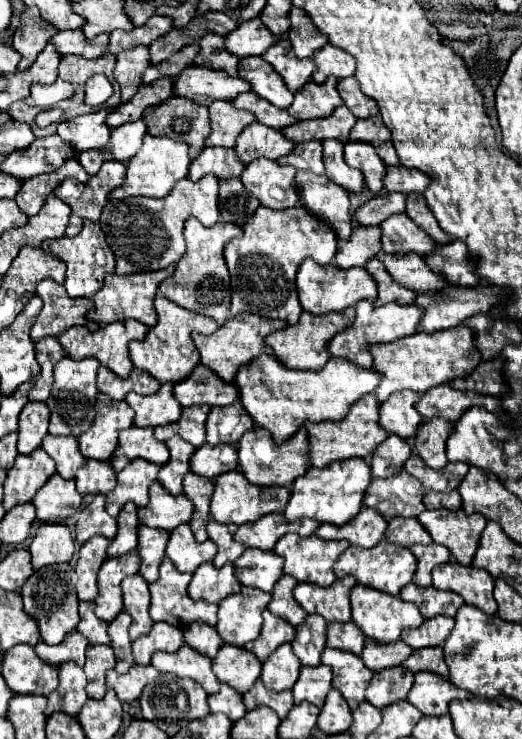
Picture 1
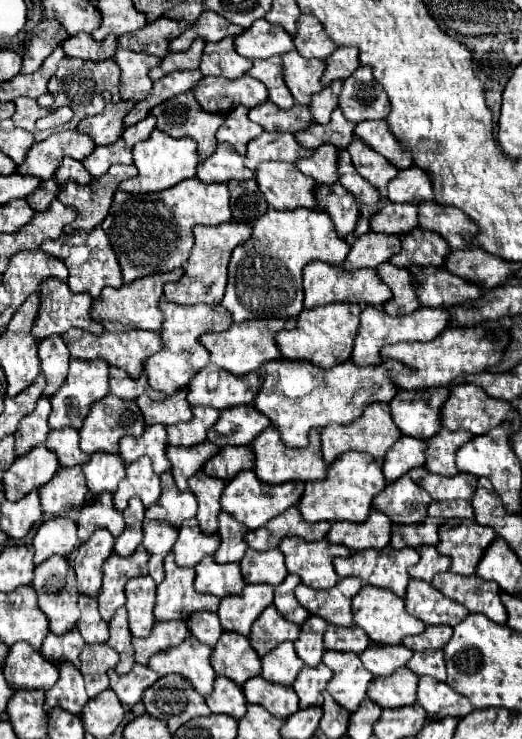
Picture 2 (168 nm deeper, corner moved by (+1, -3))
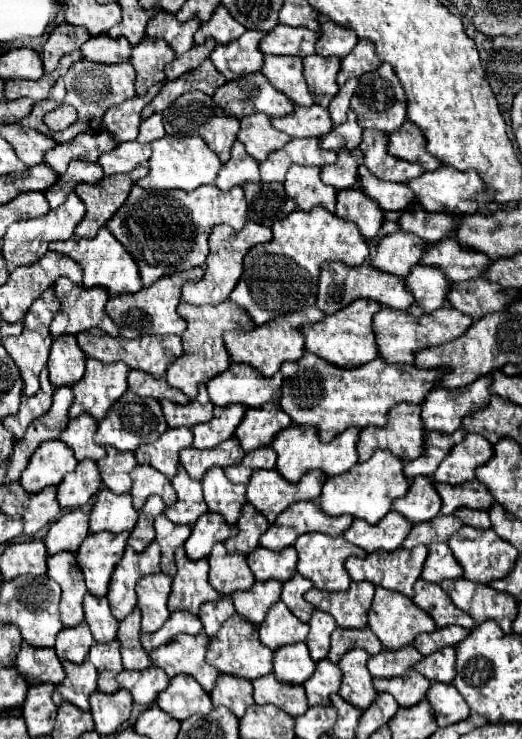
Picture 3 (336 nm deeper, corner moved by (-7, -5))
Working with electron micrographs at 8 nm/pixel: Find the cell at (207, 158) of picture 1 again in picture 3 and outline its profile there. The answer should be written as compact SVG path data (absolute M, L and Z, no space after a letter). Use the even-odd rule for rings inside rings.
M237 141L231 151L231 159L221 167L215 185L221 191L229 191L235 185L243 185L247 181L259 181L259 163L251 159L245 147Z

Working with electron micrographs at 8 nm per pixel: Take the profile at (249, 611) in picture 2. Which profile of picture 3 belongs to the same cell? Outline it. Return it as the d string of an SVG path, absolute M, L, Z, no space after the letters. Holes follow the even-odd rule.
M271 579L271 581L255 581L255 585L247 591L235 591L231 597L237 613L249 619L251 623L259 625L265 619L269 607L275 601L279 601L281 587L283 587L281 581Z

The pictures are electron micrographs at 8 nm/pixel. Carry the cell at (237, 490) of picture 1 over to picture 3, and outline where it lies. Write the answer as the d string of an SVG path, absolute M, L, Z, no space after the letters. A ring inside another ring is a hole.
M277 469L253 471L247 485L247 501L253 503L253 507L257 507L269 523L273 523L291 503L319 499L325 479L327 475L323 471L309 471L299 483L289 483L277 473Z

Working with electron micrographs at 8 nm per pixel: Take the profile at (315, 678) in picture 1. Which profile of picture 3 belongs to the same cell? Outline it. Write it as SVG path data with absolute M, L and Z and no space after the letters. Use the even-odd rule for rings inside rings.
M327 659L315 665L315 673L303 683L307 691L307 703L313 707L315 703L325 703L329 705L329 695L337 693L341 685L341 669Z

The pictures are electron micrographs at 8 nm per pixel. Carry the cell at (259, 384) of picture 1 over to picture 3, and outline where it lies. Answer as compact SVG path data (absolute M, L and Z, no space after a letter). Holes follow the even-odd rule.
M305 353L297 363L283 363L283 395L281 409L295 425L317 427L321 441L333 441L347 427L385 427L387 413L397 403L423 403L427 393L441 383L445 371L419 369L415 365L389 365L383 359L373 359L355 369L341 369L313 353Z

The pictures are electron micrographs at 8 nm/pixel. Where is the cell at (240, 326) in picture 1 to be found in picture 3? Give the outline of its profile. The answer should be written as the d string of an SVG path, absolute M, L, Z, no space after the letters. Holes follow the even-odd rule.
M305 307L301 311L293 311L289 315L281 315L253 331L229 331L223 335L225 339L225 347L229 349L229 355L231 355L231 361L235 363L245 363L245 365L251 365L253 369L261 371L261 375L269 377L269 375L275 375L281 367L283 361L297 361L303 357L303 351L305 351L305 339L303 339L303 333L301 333L301 325L305 323L315 323L315 321L321 321L323 319L323 311L317 309L317 307Z

